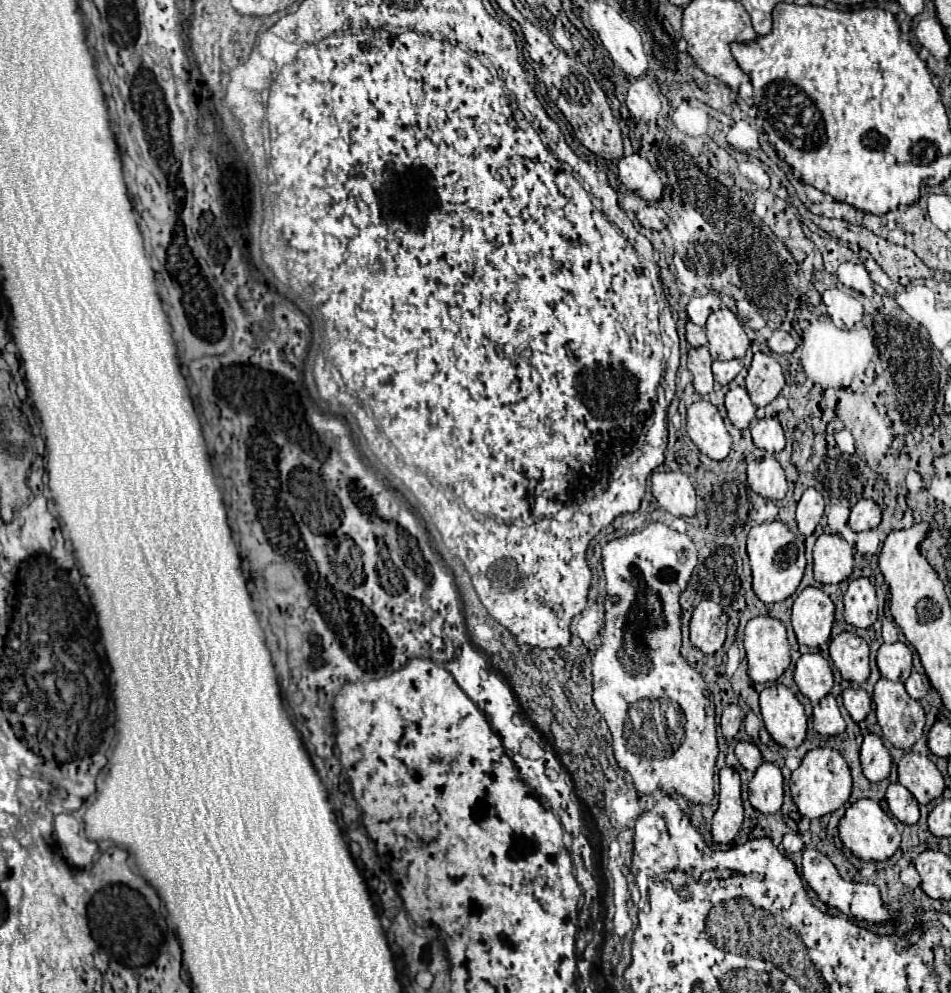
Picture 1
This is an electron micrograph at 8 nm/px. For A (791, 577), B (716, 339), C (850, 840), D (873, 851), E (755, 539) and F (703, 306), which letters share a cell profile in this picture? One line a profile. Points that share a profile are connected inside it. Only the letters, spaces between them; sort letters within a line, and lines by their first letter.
A E
B
C D
F

